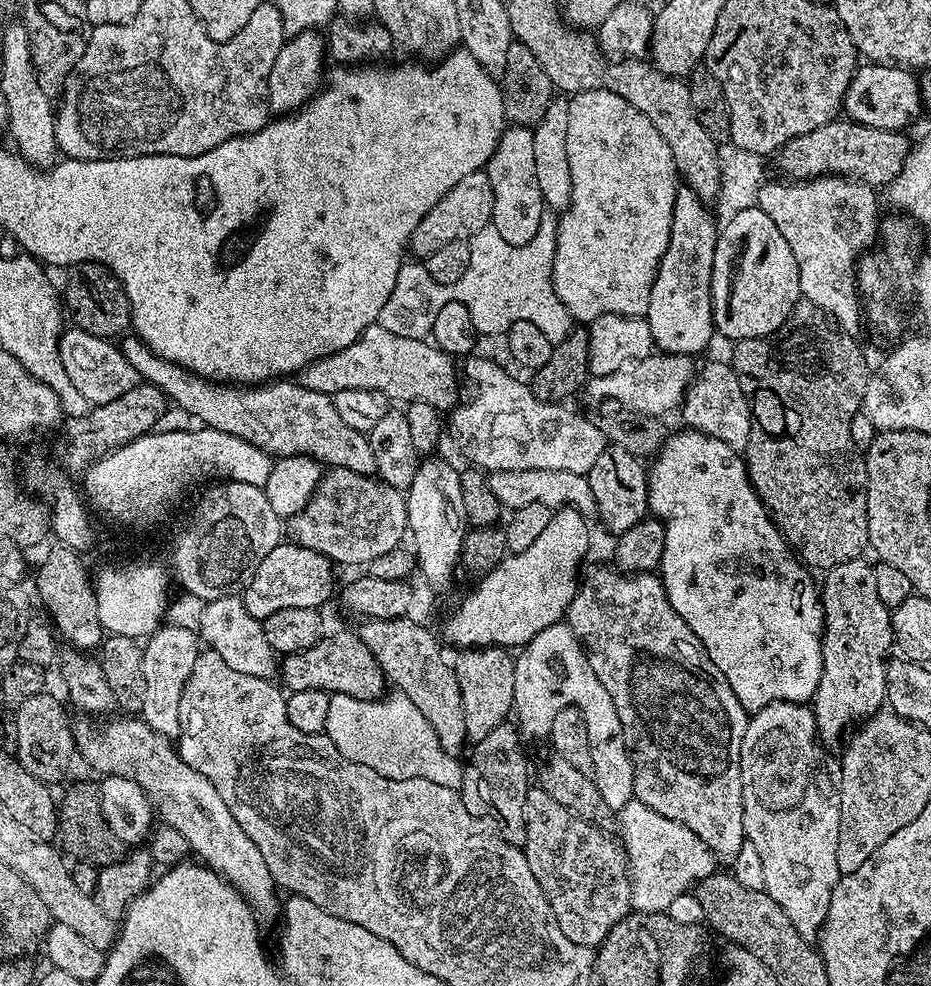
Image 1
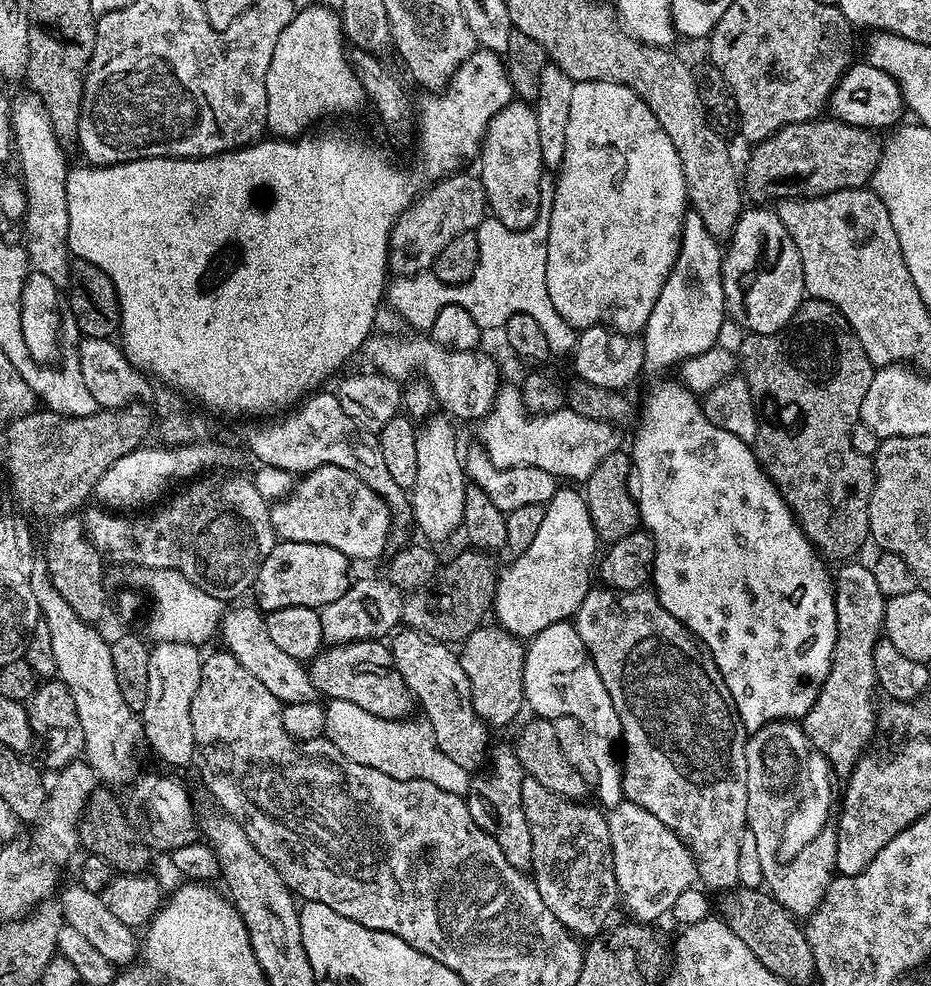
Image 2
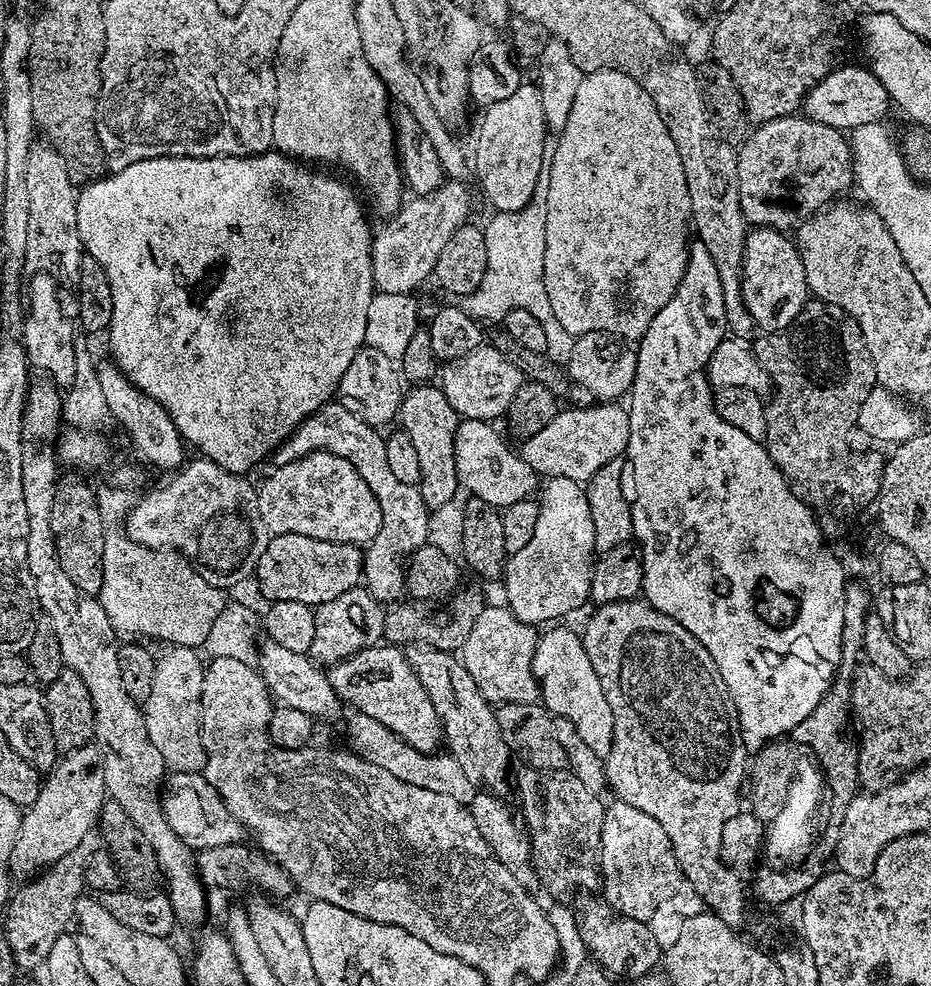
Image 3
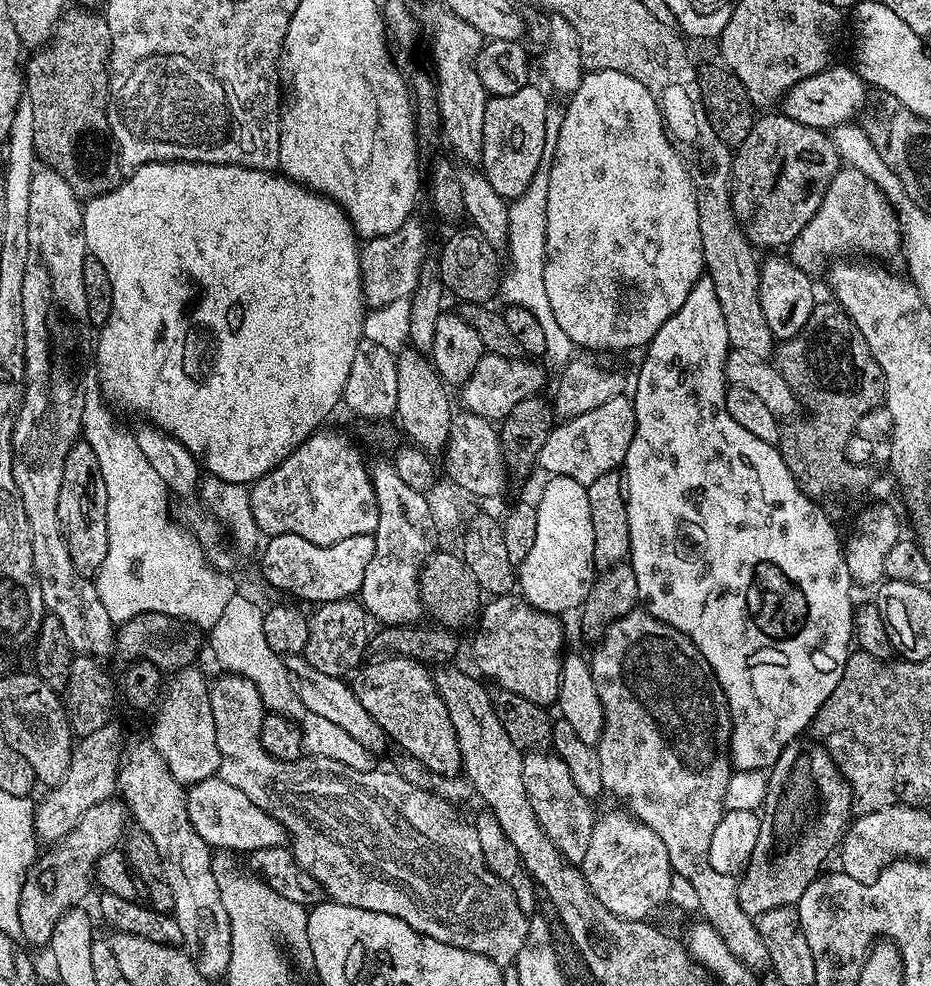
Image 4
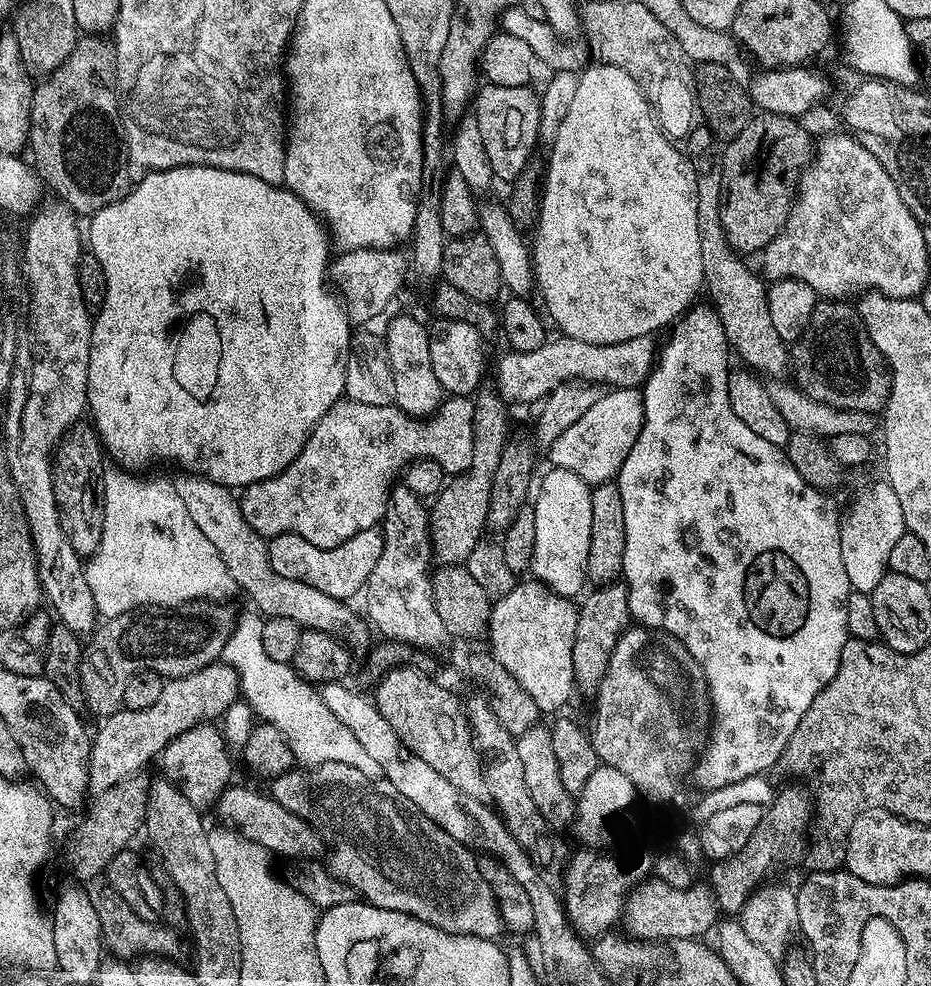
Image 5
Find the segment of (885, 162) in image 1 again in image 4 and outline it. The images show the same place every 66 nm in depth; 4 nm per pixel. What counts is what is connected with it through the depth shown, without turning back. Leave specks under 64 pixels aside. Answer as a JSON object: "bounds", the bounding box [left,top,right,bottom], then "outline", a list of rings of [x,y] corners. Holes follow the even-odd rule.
{"bounds":[731,112,839,250],"outline":[[[783,112],[757,117],[746,138],[737,145],[732,159],[731,208],[744,236],[759,249],[778,250],[780,246],[791,245],[817,212],[829,182],[839,169],[839,149],[823,129],[806,126]]]}

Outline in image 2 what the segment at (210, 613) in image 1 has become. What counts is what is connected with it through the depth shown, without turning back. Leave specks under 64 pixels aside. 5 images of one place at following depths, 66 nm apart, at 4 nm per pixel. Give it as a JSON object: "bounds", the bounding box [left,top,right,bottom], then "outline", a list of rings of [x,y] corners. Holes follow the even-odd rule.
{"bounds":[218,607,317,705],"outline":[[[229,607],[220,621],[218,636],[219,639],[224,639],[223,647],[226,651],[243,668],[250,670],[250,674],[254,674],[254,678],[258,678],[258,682],[262,682],[262,686],[266,686],[266,690],[270,690],[270,694],[274,694],[274,698],[278,698],[281,705],[317,699],[316,687],[313,686],[312,679],[308,677],[305,665],[301,661],[290,658],[290,654],[284,653],[272,641],[270,634],[266,634],[266,622],[259,608]]]}

